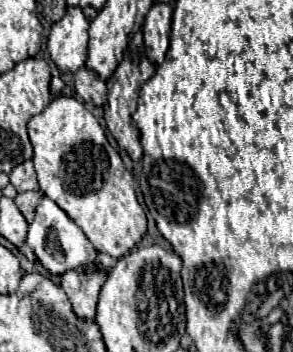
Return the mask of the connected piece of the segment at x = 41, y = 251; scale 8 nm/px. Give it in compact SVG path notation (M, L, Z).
M41 192L41 200L37 204L37 212L33 222L29 224L27 244L33 248L37 260L51 272L51 274L63 274L67 270L85 270L89 266L95 266L95 248L85 238L85 234L77 228L77 224L51 200L47 194Z

